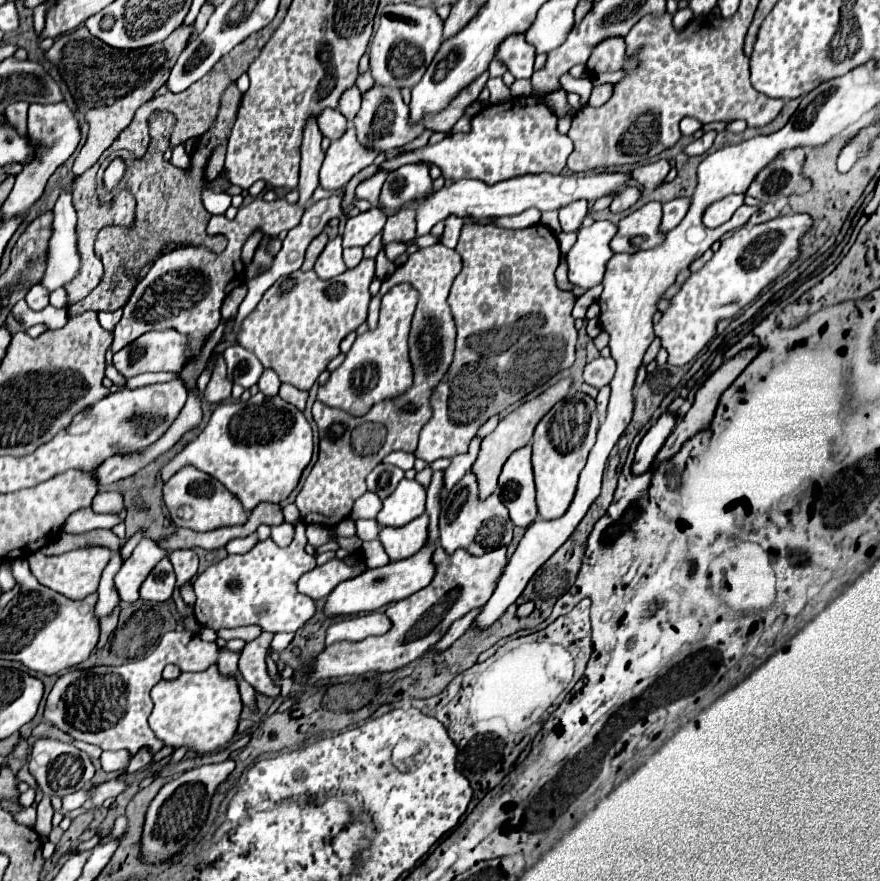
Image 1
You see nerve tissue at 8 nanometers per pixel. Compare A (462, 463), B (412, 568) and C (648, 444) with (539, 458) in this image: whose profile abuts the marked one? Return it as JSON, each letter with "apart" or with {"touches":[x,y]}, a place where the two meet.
{"A":"apart","B":"apart","C":"apart"}

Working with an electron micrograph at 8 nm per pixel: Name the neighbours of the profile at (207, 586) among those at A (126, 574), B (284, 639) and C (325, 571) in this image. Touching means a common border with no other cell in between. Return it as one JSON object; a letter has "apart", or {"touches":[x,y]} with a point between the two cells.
{"A":"apart","B":{"touches":[284,631]},"C":{"touches":[299,580]}}

